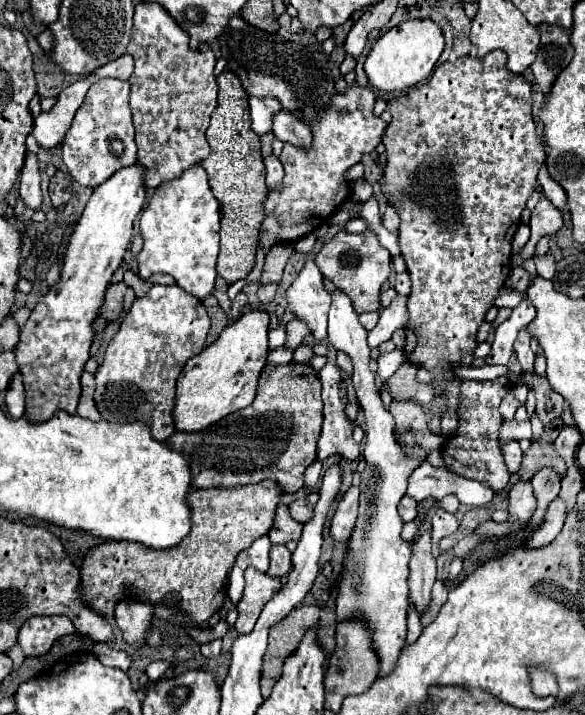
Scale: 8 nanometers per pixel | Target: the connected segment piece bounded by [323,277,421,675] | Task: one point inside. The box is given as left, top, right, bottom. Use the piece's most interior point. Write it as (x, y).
(375, 571)

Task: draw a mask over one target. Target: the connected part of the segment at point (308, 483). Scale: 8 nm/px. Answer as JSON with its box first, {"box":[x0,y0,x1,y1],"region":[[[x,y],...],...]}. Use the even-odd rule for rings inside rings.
{"box":[305,461,321,487],"region":[[[315,461],[307,471],[305,471],[305,487],[315,487],[321,475],[321,463]]]}

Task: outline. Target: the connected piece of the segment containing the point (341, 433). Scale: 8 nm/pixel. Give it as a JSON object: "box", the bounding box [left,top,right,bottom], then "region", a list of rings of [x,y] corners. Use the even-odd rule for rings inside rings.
{"box":[317,365,361,461],"region":[[[325,365],[319,371],[319,379],[323,385],[323,405],[325,405],[325,419],[323,431],[317,443],[317,459],[325,461],[331,455],[339,455],[347,461],[359,457],[361,447],[353,441],[353,425],[345,415],[347,393],[343,385],[343,375],[337,365]]]}

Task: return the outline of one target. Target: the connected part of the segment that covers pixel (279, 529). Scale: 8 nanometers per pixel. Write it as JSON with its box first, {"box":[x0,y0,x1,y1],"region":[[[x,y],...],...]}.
{"box":[267,505,303,545],"region":[[[279,505],[273,527],[271,527],[271,531],[267,535],[269,535],[271,543],[277,545],[277,543],[287,543],[287,541],[299,541],[301,529],[303,529],[303,525],[289,517],[287,505]]]}

